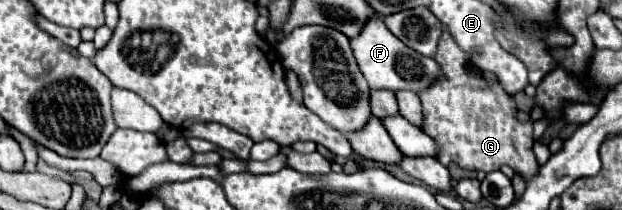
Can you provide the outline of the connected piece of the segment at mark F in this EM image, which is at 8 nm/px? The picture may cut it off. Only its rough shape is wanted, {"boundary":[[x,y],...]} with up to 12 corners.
{"boundary":[[371,16],[351,50],[371,88],[419,92],[439,66]]}

